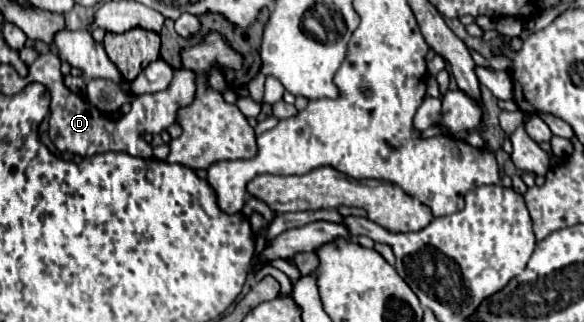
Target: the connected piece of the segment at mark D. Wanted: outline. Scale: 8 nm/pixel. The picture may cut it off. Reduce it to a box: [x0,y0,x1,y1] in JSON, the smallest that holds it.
[23,51,199,159]

